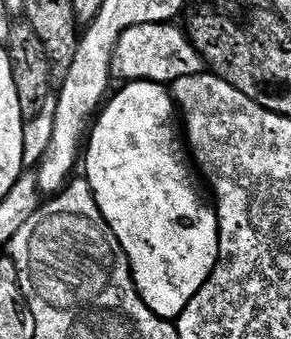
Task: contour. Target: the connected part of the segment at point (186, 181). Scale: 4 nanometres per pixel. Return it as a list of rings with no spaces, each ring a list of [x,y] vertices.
[[[131,81],[119,89],[122,90],[118,94],[115,92],[102,105],[89,130],[84,145],[84,180],[92,187],[96,203],[108,227],[112,227],[124,255],[128,255],[140,299],[144,299],[144,303],[148,303],[156,315],[166,321],[177,322],[184,307],[192,303],[196,291],[208,283],[218,262],[218,215],[215,206],[202,198],[194,182],[195,170],[180,136],[173,92],[167,86],[157,85],[155,81]]]

